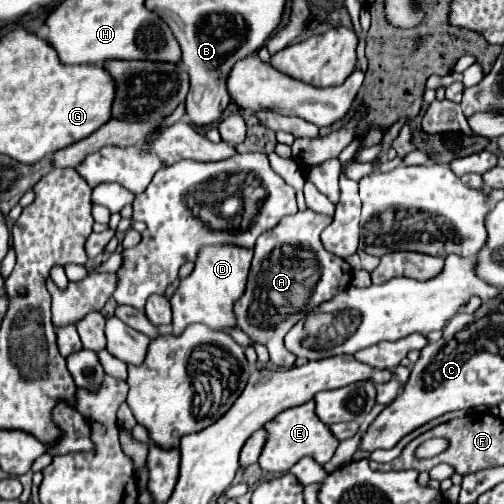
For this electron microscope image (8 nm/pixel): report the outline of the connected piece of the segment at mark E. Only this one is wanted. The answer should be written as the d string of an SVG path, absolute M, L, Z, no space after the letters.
M313 401L281 411L275 419L267 421L263 429L267 431L267 439L259 457L259 465L263 471L269 473L287 473L305 455L313 457L317 463L327 463L333 457L335 449L339 447L339 441L331 435L327 425L319 423Z

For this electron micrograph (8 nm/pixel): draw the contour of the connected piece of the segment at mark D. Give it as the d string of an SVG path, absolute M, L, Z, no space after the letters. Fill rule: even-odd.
M235 245L203 247L203 251L195 261L193 273L179 283L179 289L171 297L171 307L173 307L171 333L181 335L185 327L193 323L201 323L213 331L237 327L233 303L245 293L251 259L253 259L251 249L241 249Z

